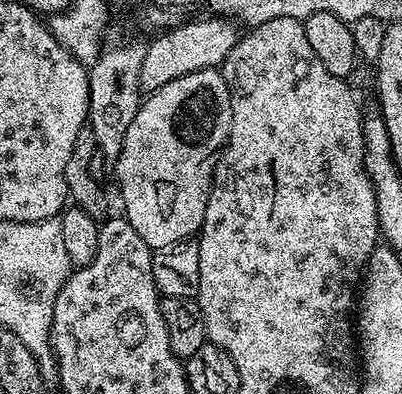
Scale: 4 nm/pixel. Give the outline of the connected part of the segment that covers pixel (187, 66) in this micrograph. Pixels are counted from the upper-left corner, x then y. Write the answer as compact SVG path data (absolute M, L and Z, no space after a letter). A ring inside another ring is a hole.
M225 18L210 20L190 20L179 22L172 28L157 33L154 41L146 44L144 63L140 66L140 86L143 93L149 94L168 86L175 78L184 78L196 70L218 68L226 61L232 46L236 46L240 32L231 21Z

